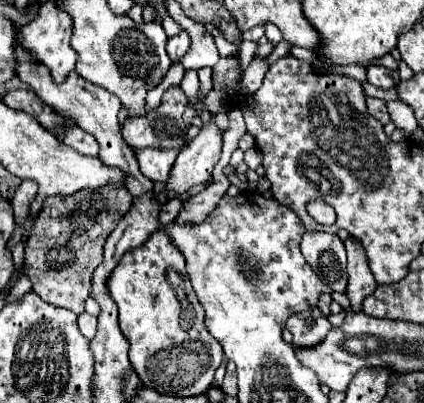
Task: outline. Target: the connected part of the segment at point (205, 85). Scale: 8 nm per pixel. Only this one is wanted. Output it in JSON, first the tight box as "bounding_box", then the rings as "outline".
{"bounding_box":[198,67,212,95],"outline":[[[204,67],[198,71],[200,75],[200,91],[198,95],[208,95],[212,91],[212,69],[210,67]]]}

